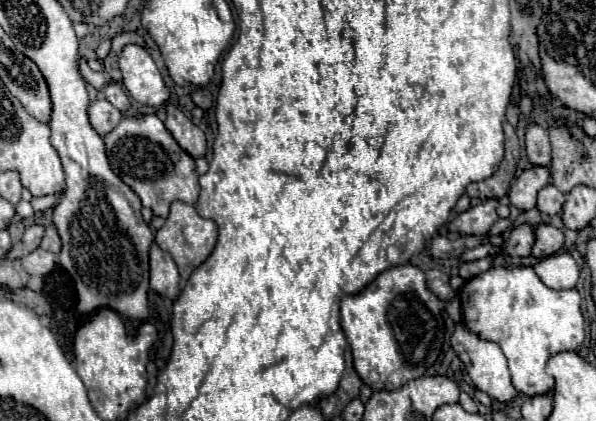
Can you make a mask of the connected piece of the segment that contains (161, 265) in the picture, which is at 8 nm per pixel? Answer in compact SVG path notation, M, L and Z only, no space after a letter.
M157 244L151 246L151 290L167 298L177 298L181 292L175 262Z

